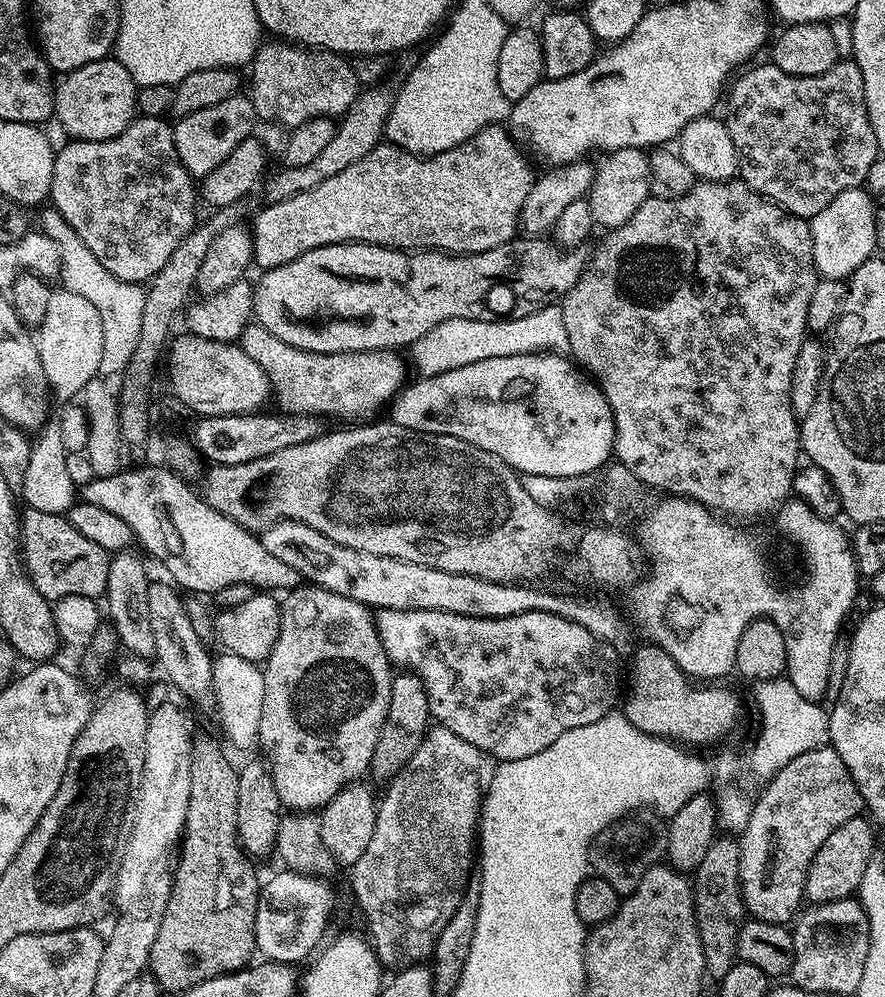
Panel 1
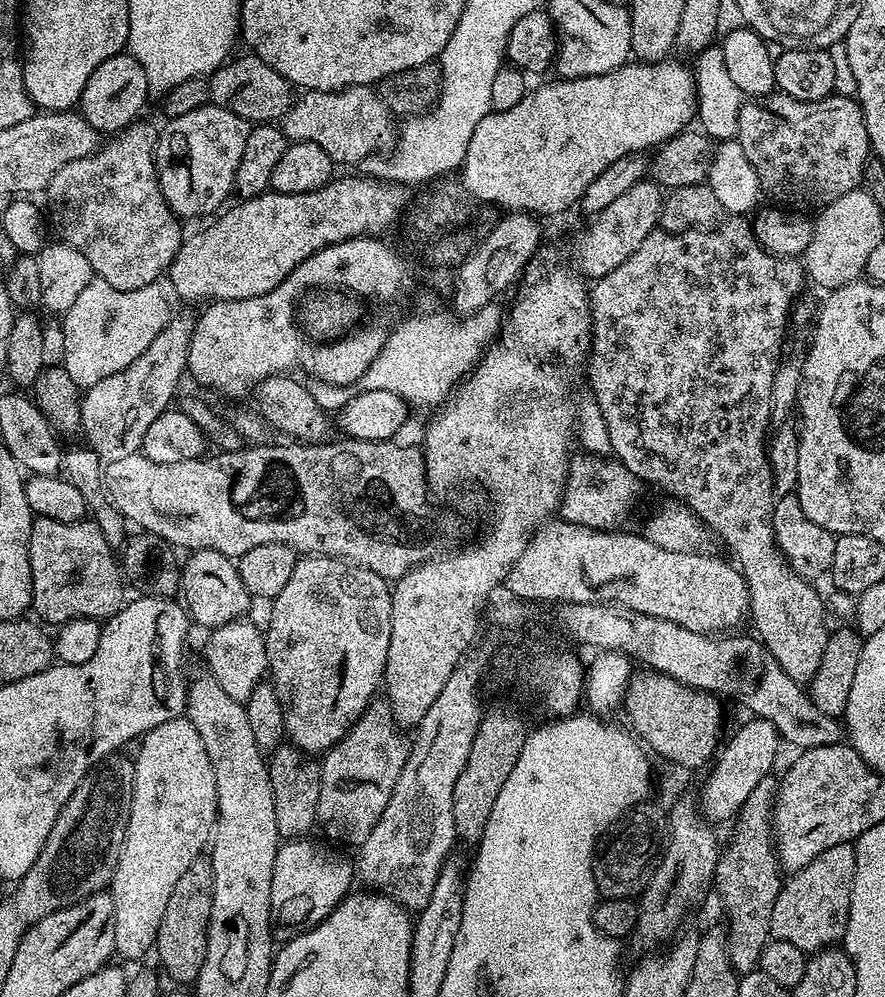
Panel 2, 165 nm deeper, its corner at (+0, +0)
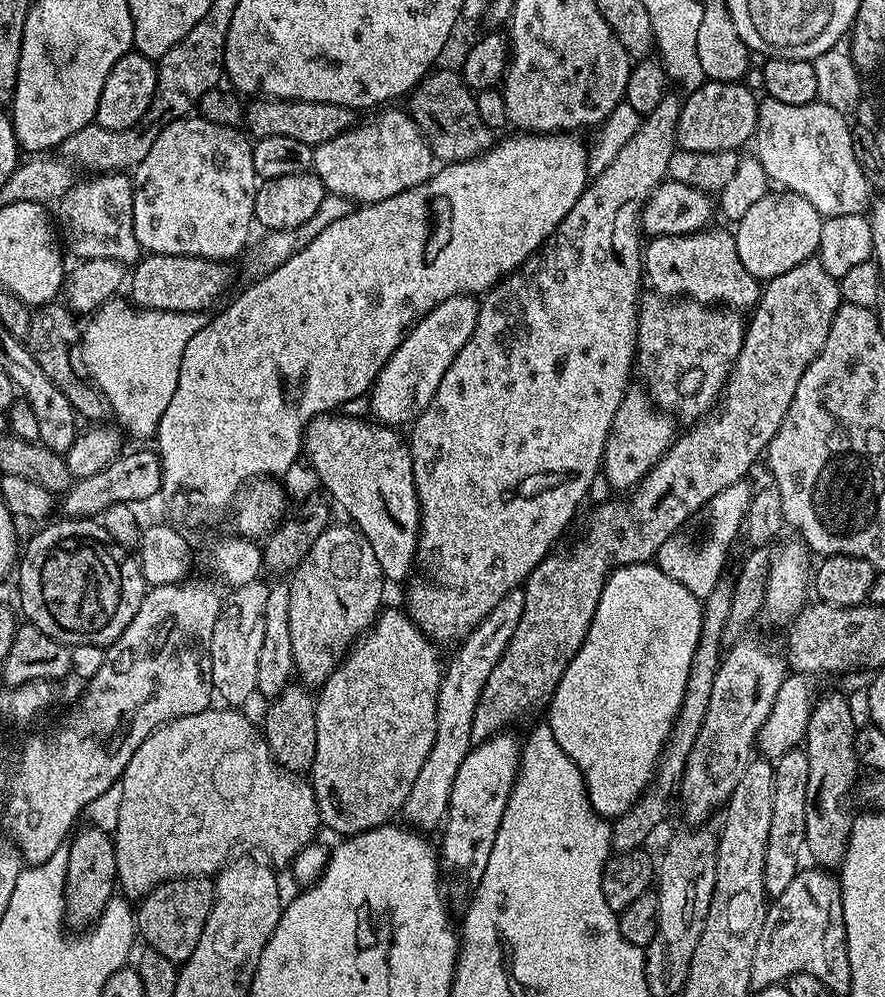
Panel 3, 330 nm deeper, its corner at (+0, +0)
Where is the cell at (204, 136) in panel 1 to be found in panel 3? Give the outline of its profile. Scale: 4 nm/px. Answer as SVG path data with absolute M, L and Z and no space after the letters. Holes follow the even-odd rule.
M203 118L192 119L176 120L166 126L154 146L150 146L150 154L134 169L131 177L134 238L138 238L141 249L148 254L178 254L228 262L231 256L249 247L248 235L254 229L258 177L254 170L253 141L239 127L218 126Z

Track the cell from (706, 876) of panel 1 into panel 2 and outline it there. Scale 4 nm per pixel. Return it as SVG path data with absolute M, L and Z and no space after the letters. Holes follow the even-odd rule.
M769 774L758 782L758 786L754 786L754 791L746 802L742 802L734 817L732 837L728 845L723 845L716 863L714 892L720 895L720 904L728 915L728 953L738 974L759 969L762 950L772 934L770 914L774 914L774 902L782 883L780 859L776 856L772 834L772 804L776 801L777 783L777 777Z

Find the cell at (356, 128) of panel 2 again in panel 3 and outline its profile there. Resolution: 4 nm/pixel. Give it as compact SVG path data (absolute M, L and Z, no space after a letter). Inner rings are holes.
M401 110L384 112L365 124L357 122L338 134L338 138L315 145L312 171L322 182L325 193L341 196L349 202L373 204L429 180L434 171L434 157L411 115Z

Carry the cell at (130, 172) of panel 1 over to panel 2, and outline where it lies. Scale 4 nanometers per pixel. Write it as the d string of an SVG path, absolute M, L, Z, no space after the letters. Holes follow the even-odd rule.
M140 123L129 124L123 132L113 135L109 144L108 141L101 143L91 156L78 158L78 162L66 162L66 166L54 174L46 189L47 211L51 223L53 220L60 231L59 239L74 246L78 254L85 256L99 279L110 282L114 290L123 292L153 287L157 283L156 279L159 276L161 279L167 273L182 243L181 221L164 201L156 173L158 128Z

